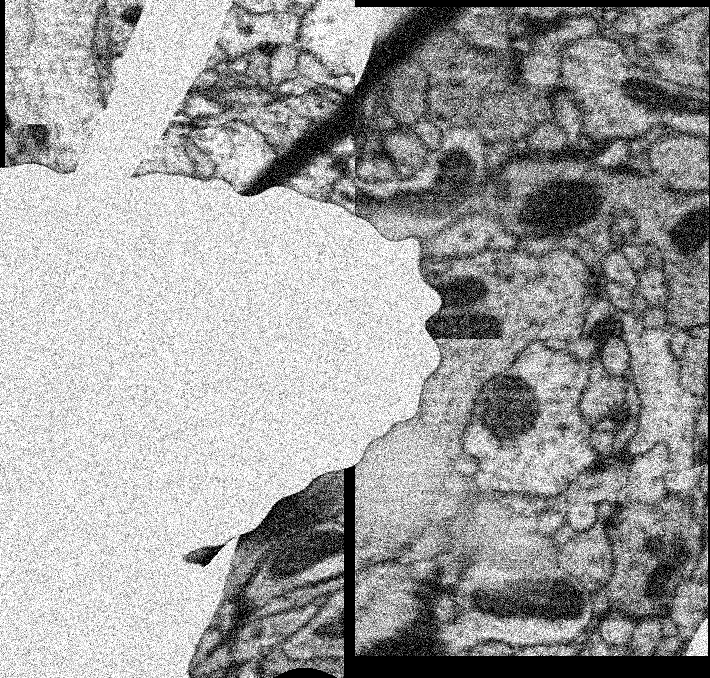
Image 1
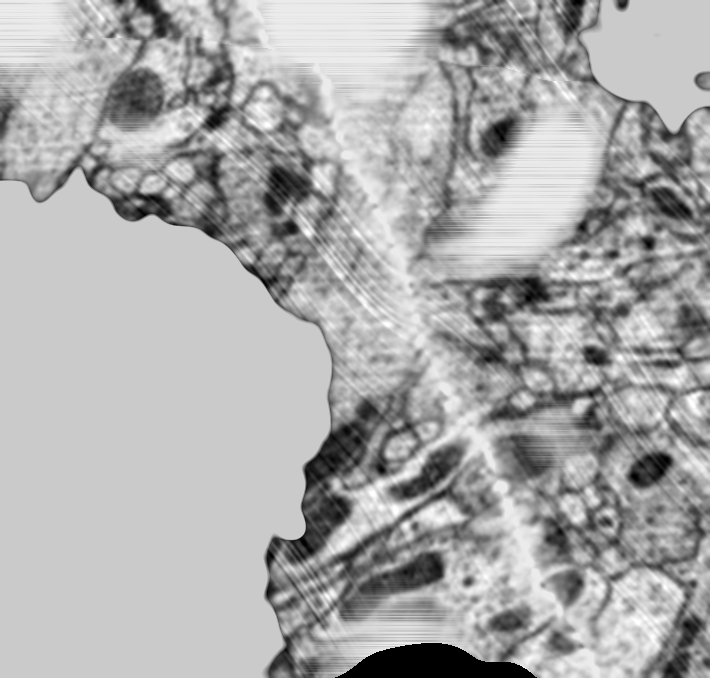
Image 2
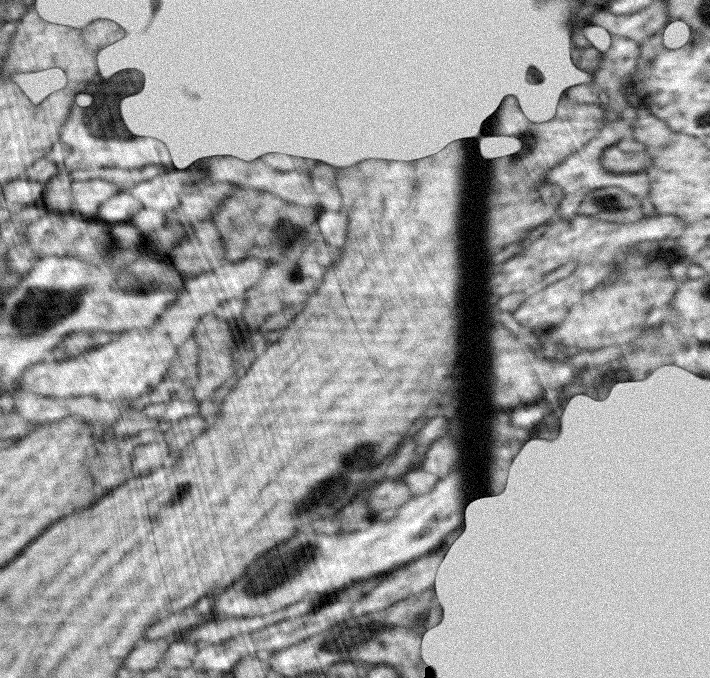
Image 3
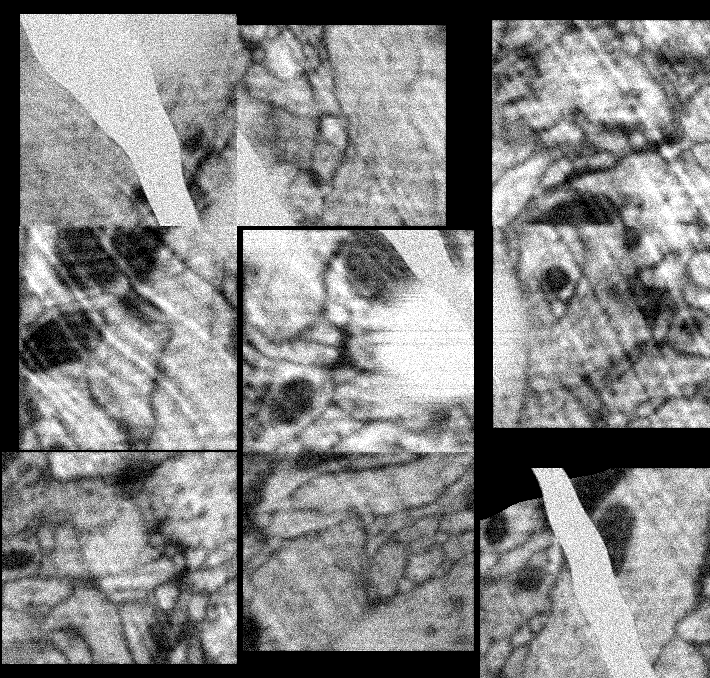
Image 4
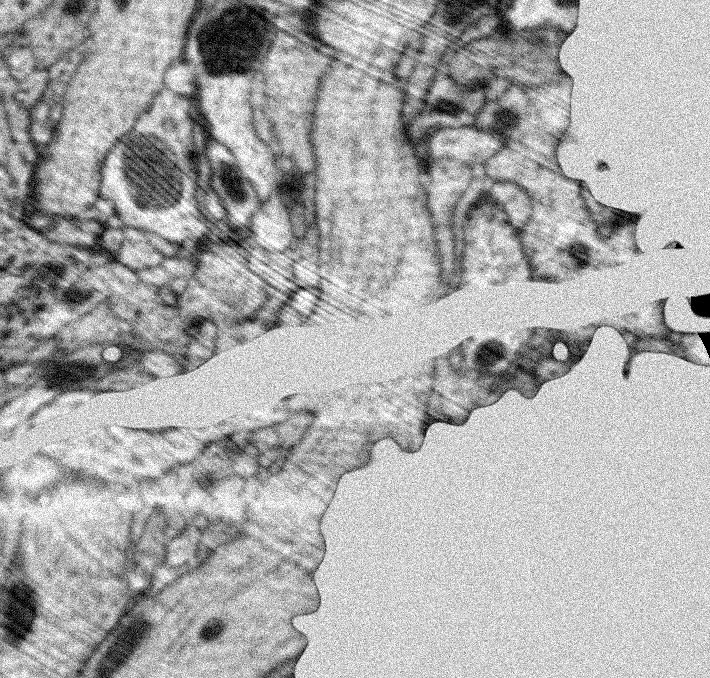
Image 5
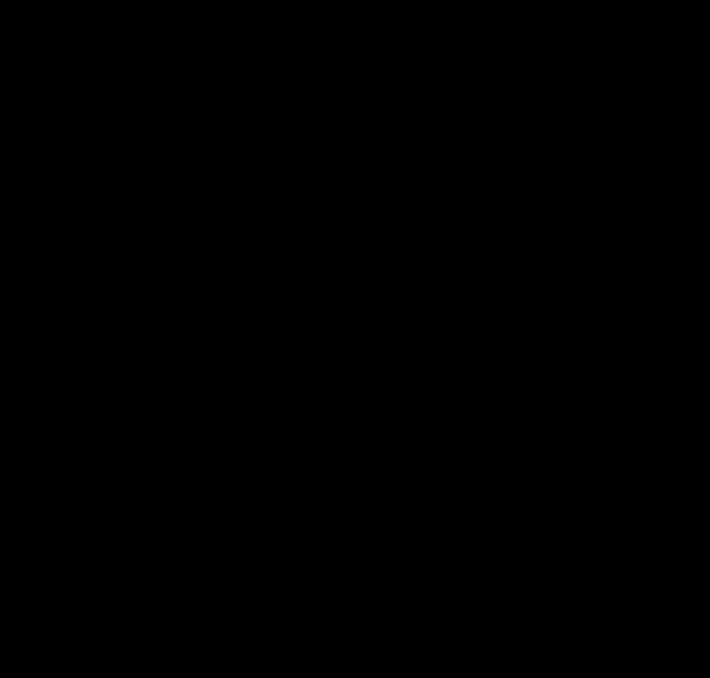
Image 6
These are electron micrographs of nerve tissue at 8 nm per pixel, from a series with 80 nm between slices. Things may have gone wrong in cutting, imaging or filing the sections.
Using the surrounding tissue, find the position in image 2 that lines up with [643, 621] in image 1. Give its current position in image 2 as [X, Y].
[273, 239]

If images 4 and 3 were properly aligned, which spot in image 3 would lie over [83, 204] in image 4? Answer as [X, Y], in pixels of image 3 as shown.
[254, 491]

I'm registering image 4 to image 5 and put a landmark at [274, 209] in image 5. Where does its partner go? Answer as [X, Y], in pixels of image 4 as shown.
[286, 36]

